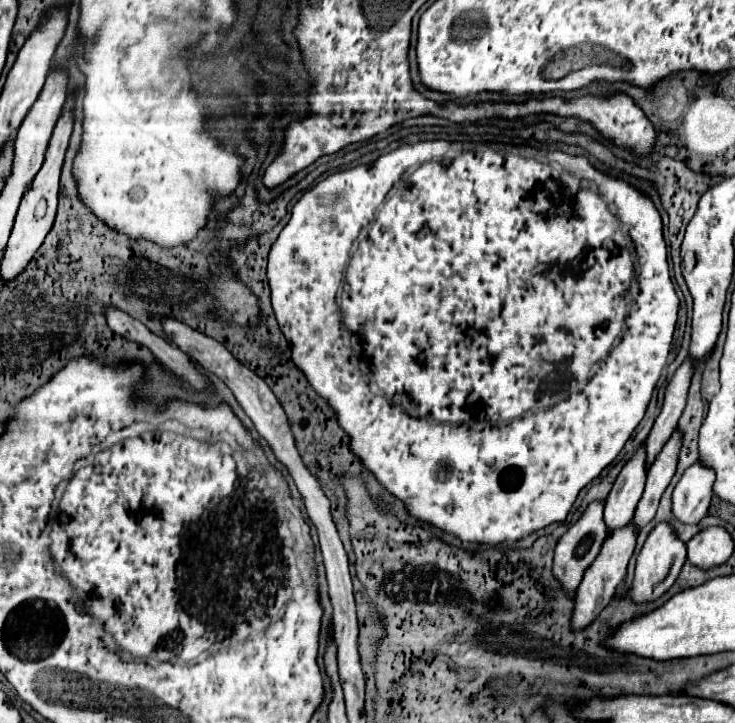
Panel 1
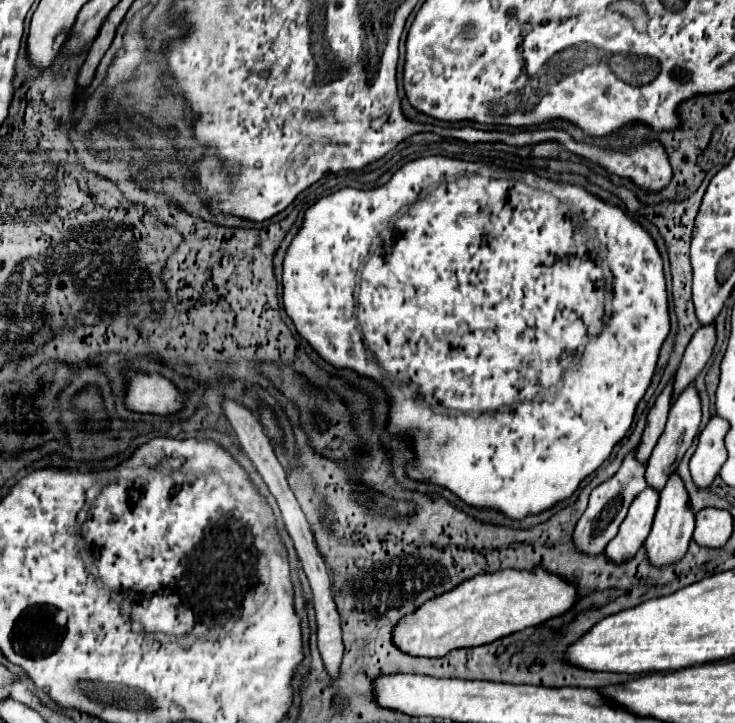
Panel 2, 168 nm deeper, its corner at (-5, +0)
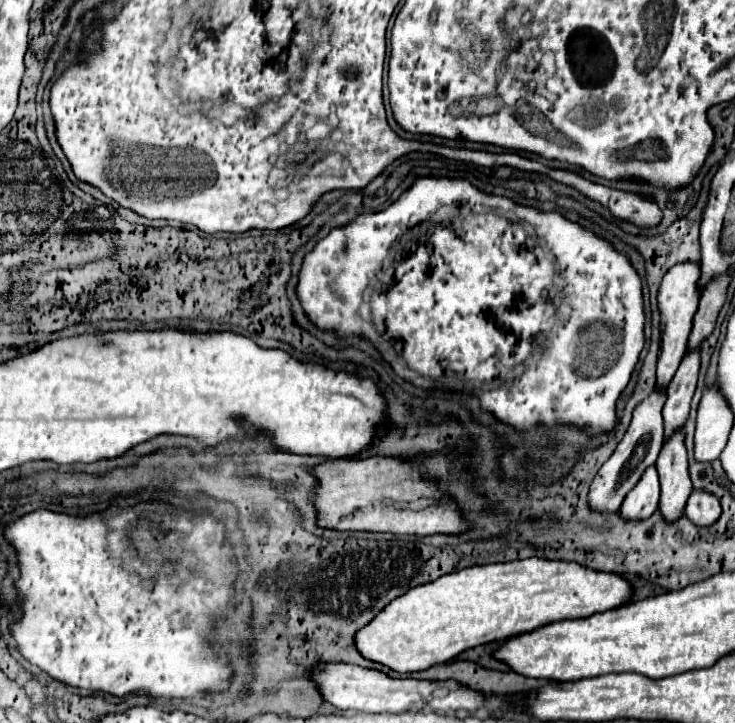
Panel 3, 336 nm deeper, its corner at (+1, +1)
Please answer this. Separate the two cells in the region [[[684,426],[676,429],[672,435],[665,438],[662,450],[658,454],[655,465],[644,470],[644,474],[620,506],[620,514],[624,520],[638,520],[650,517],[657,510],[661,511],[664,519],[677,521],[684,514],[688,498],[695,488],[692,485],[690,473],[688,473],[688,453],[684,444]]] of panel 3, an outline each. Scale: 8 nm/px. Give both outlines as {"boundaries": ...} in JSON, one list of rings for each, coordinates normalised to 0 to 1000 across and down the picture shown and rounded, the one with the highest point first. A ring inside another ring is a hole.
{"boundaries":[[[[929,589],[907,603],[891,642],[899,675],[897,707],[909,721],[921,721],[931,711],[936,689],[946,675],[936,654],[931,602]]],[[[893,645],[876,650],[876,656],[854,685],[849,689],[846,700],[844,700],[844,711],[849,719],[868,719],[884,715],[887,710],[897,705],[898,690],[898,668],[897,656]]]]}

